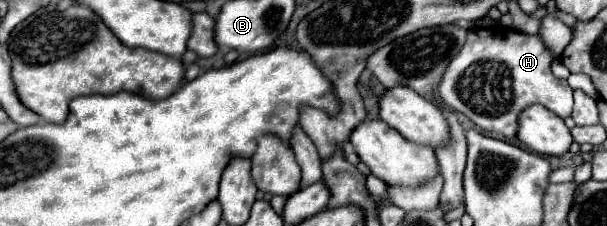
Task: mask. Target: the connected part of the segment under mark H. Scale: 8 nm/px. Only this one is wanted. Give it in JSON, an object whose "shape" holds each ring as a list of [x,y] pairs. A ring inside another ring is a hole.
{"shape":[[[506,27],[492,29],[470,29],[468,39],[456,59],[448,65],[444,79],[440,81],[438,95],[446,107],[452,111],[464,113],[480,131],[492,133],[496,137],[514,139],[518,133],[518,115],[530,105],[542,105],[548,111],[556,113],[560,119],[566,119],[572,113],[572,89],[566,81],[556,79],[550,71],[550,63],[554,61],[552,51],[546,47],[542,37],[518,33]]]}

